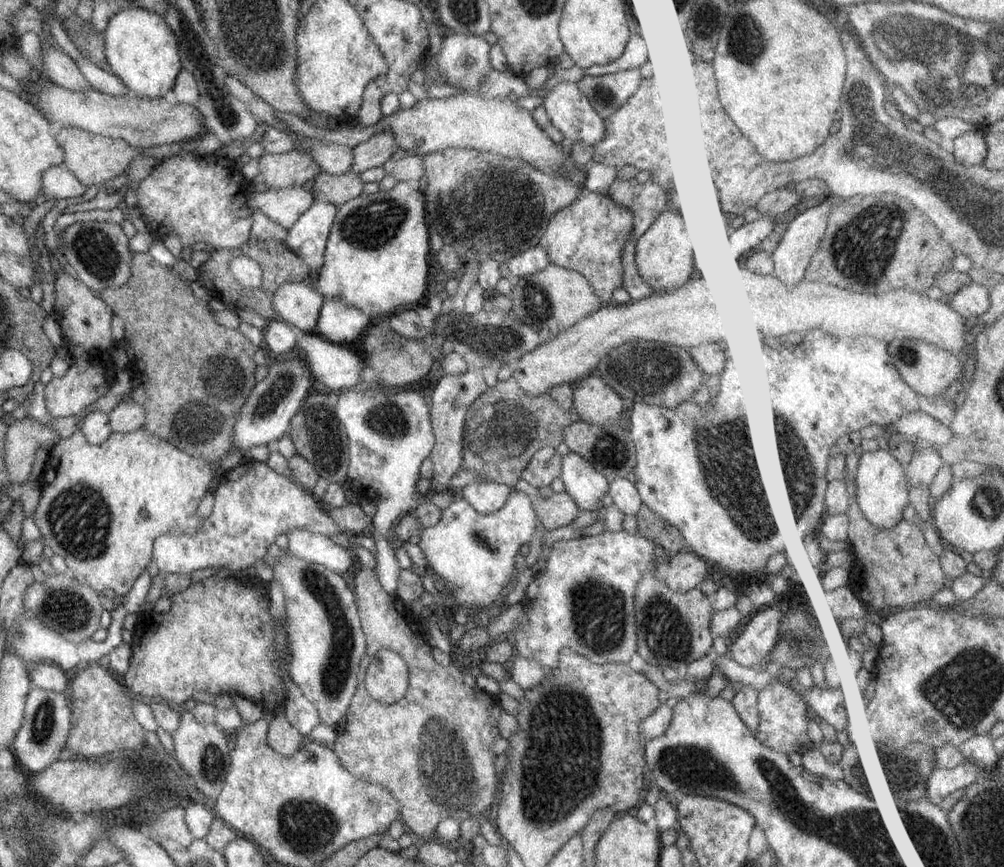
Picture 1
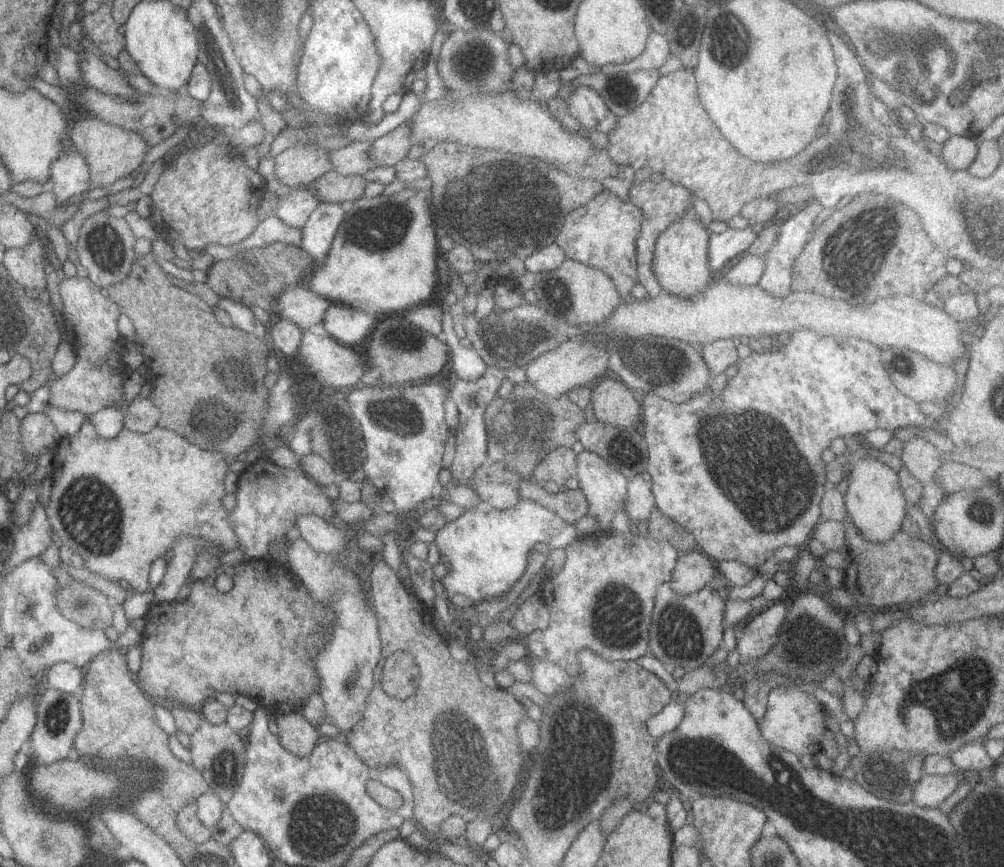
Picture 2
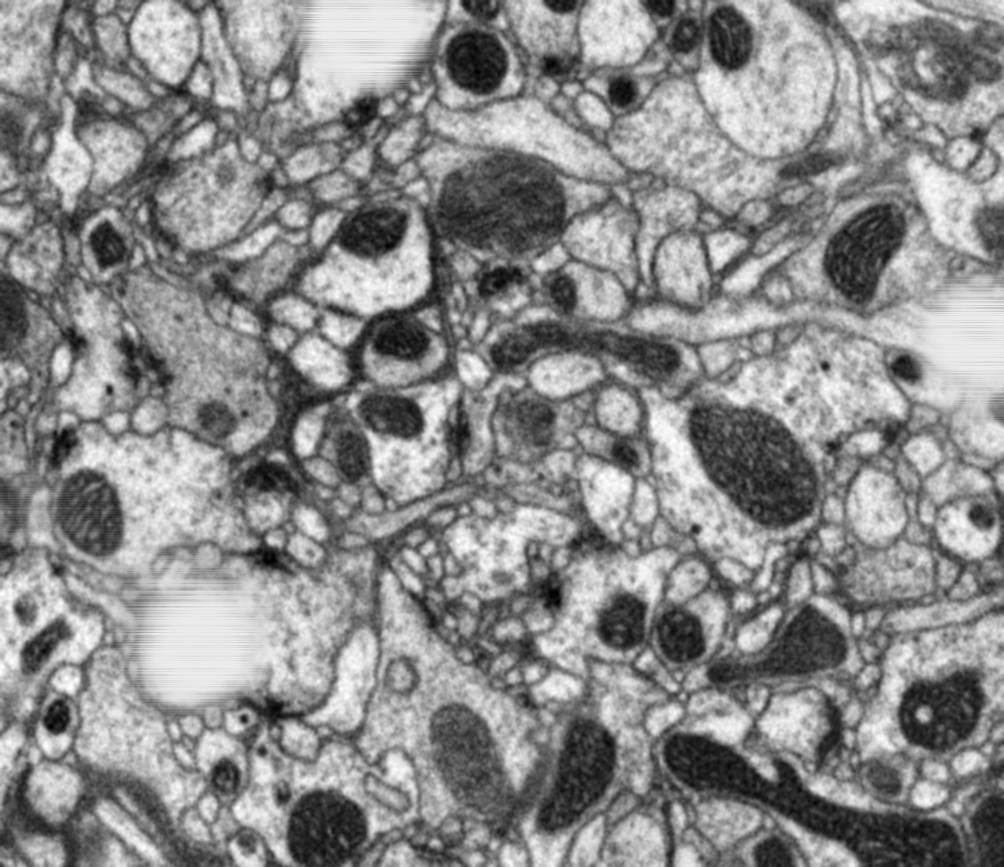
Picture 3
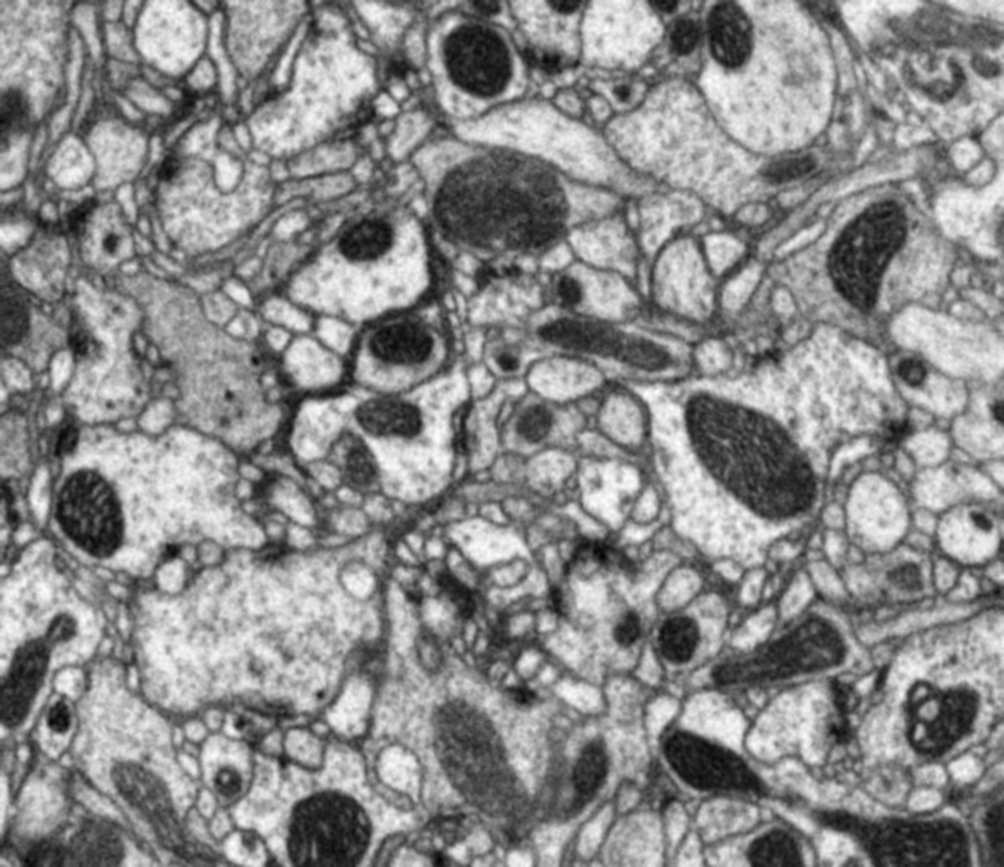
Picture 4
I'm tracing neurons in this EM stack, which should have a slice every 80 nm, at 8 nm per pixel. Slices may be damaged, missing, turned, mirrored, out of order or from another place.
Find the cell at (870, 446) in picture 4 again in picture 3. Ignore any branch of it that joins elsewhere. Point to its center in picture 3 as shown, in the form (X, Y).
(865, 444)

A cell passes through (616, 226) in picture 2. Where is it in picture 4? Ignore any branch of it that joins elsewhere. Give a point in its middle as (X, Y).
(607, 244)

